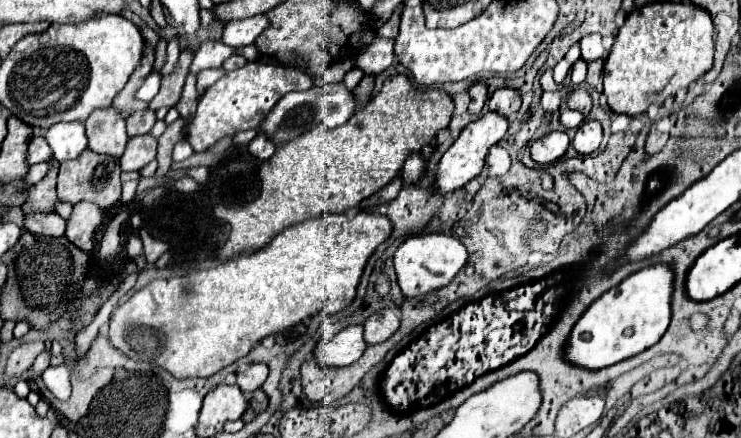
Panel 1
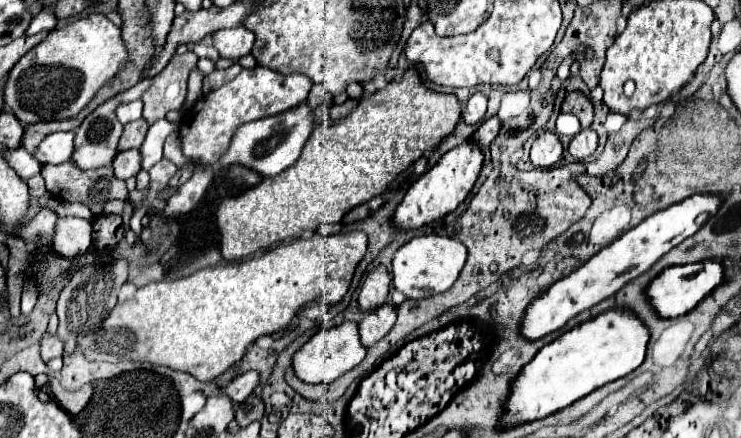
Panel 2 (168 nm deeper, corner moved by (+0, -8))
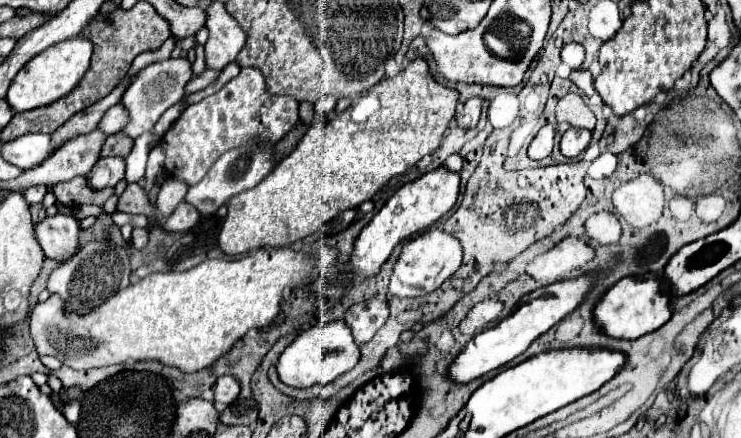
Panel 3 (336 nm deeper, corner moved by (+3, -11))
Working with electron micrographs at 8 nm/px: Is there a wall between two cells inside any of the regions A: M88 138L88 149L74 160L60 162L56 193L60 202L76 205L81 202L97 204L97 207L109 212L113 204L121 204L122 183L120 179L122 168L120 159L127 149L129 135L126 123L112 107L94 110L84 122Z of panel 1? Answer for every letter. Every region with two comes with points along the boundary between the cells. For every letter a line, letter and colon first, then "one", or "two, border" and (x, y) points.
A: two, border (88, 149), (113, 155), (119, 159)

